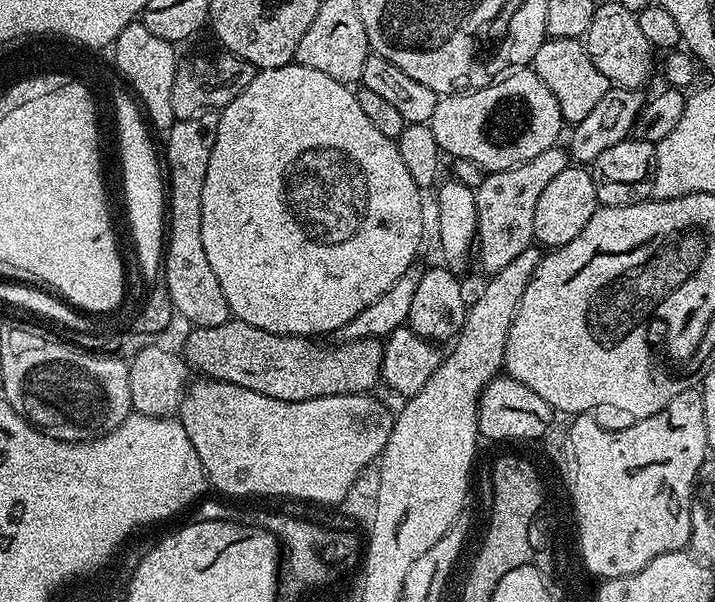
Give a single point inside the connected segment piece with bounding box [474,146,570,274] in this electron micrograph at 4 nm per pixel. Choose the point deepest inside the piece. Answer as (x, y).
(506, 200)

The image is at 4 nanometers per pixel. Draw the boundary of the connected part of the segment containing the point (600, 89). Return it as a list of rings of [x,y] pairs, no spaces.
[[[548,38],[537,43],[535,50],[530,67],[542,82],[546,82],[546,90],[554,94],[554,102],[558,102],[558,110],[562,110],[562,118],[572,126],[582,122],[582,118],[586,118],[586,114],[590,114],[590,110],[594,110],[594,106],[598,106],[599,100],[608,93],[610,83],[606,75],[594,66],[580,40]]]

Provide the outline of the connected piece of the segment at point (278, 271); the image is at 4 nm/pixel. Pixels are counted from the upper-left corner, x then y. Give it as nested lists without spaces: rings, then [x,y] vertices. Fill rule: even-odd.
[[[295,62],[281,68],[266,68],[257,71],[255,78],[250,82],[250,86],[246,86],[246,90],[242,90],[242,94],[238,94],[238,98],[234,98],[234,102],[230,102],[226,107],[219,109],[218,116],[220,116],[220,121],[217,122],[216,128],[214,127],[210,166],[206,166],[206,182],[202,186],[202,246],[206,249],[206,259],[209,260],[214,275],[218,277],[218,286],[222,286],[222,294],[226,294],[228,311],[235,319],[246,322],[250,326],[258,326],[258,330],[266,330],[270,334],[278,334],[279,336],[316,338],[319,337],[319,332],[334,334],[342,326],[346,326],[346,322],[350,322],[350,318],[354,318],[354,314],[359,314],[361,310],[366,310],[366,306],[370,306],[370,302],[382,298],[382,294],[386,294],[386,290],[390,290],[390,286],[394,286],[394,282],[398,282],[398,278],[409,275],[411,268],[408,267],[415,262],[416,251],[420,248],[420,239],[424,236],[424,208],[420,205],[422,189],[416,185],[414,178],[410,178],[410,170],[406,170],[406,165],[402,162],[402,154],[398,154],[396,141],[386,138],[386,134],[380,133],[372,125],[370,118],[366,118],[362,106],[358,106],[355,91],[349,85]]]

